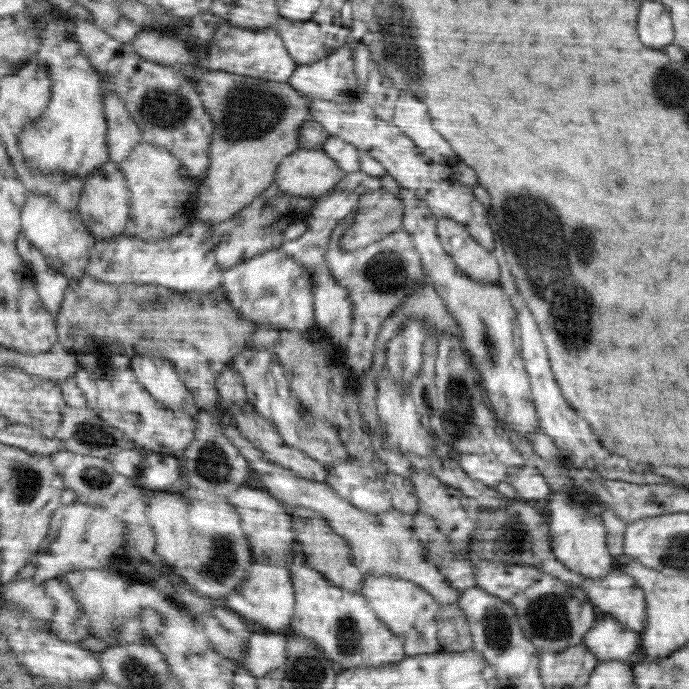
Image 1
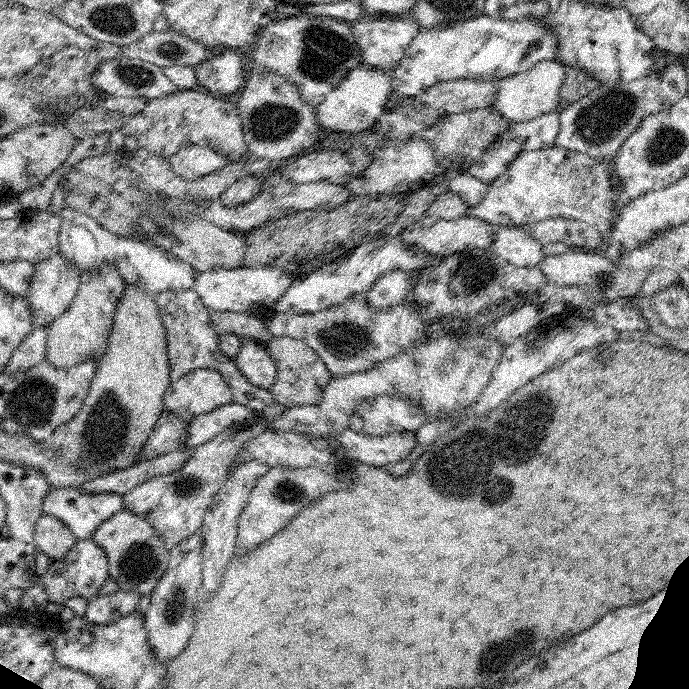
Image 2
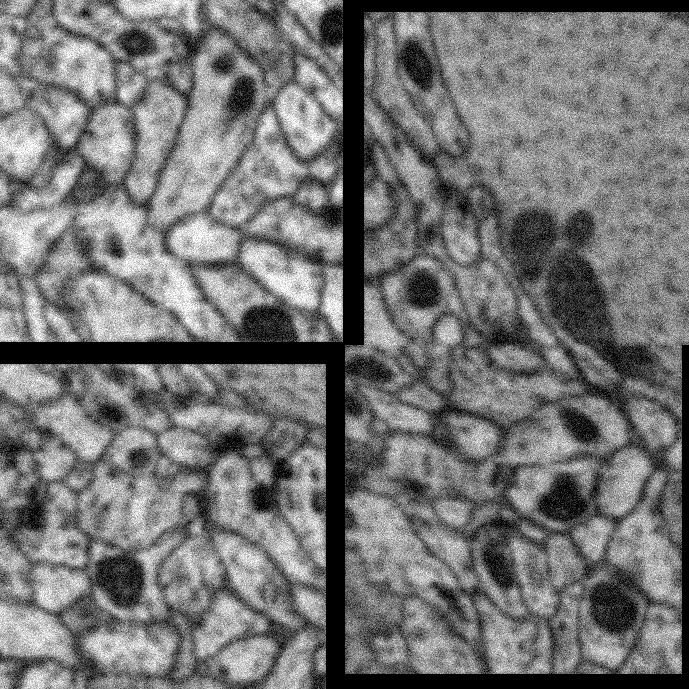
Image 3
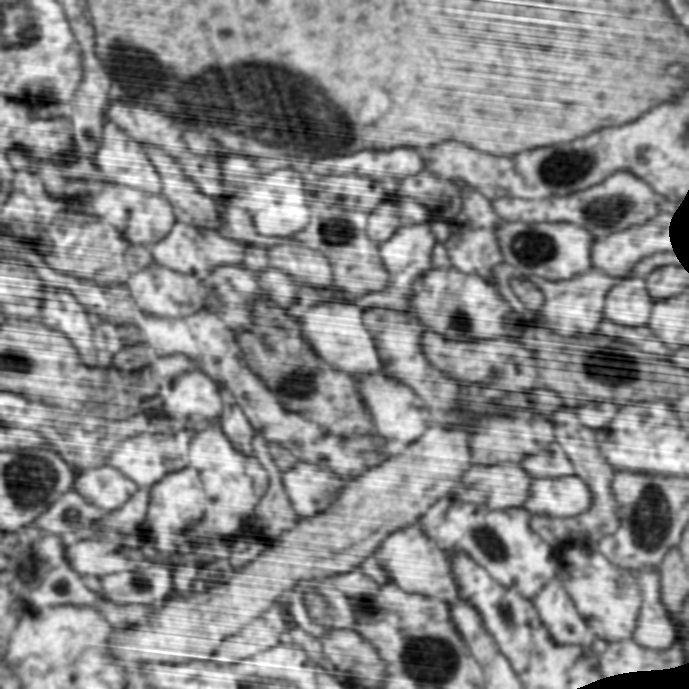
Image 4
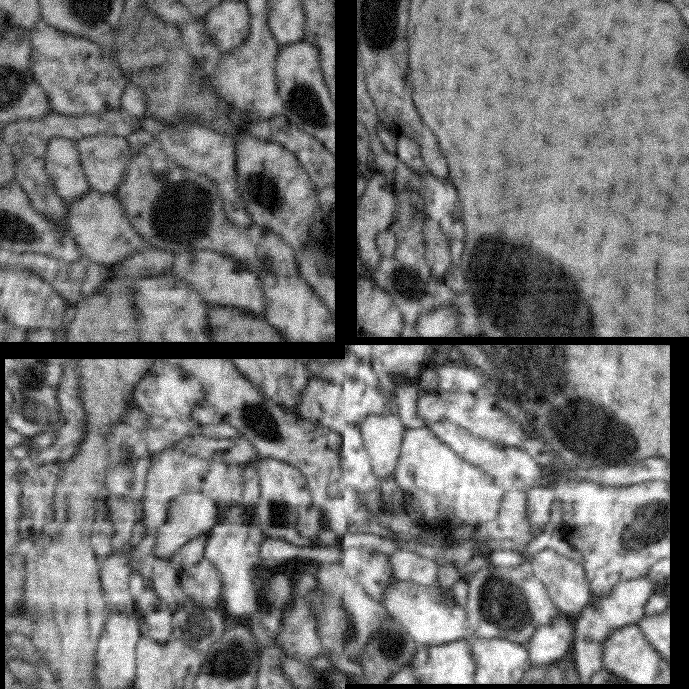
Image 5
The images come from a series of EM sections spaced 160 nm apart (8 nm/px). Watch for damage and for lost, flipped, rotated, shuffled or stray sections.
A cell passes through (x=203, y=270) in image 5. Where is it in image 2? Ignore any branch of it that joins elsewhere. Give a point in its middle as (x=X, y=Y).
(x=84, y=242)

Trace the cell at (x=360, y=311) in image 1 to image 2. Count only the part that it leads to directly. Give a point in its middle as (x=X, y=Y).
(x=348, y=336)

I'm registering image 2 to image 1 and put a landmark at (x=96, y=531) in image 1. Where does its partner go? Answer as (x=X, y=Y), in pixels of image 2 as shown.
(x=215, y=15)

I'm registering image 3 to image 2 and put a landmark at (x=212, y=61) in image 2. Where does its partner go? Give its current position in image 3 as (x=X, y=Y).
(x=464, y=434)

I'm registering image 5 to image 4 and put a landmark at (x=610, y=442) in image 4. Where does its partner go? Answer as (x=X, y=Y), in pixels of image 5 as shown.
(x=97, y=97)

